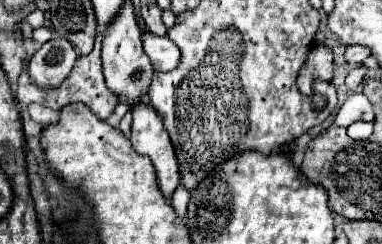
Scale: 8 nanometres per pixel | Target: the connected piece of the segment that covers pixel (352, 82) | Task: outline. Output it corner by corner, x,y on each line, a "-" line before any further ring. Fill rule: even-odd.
355,67
355,69
347,75
347,79
345,79
347,89
349,89
349,91
355,91
355,89
361,85
363,77
365,77
365,67

